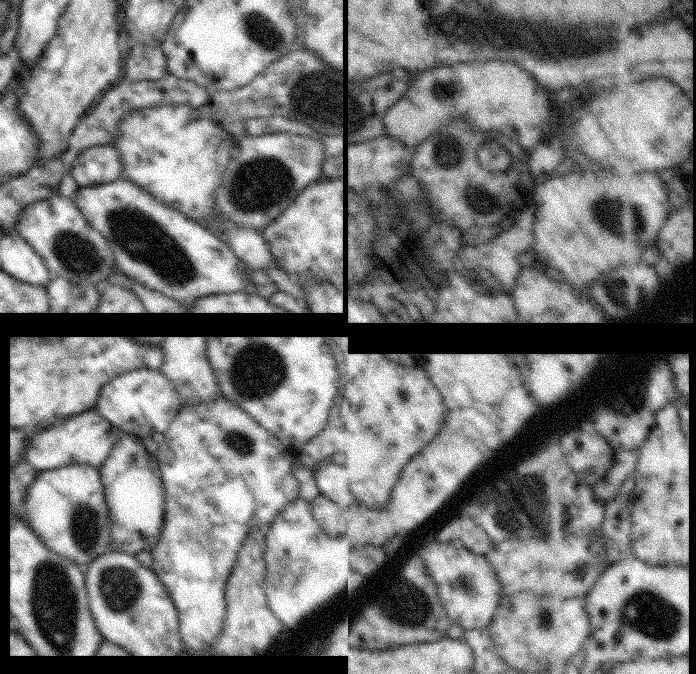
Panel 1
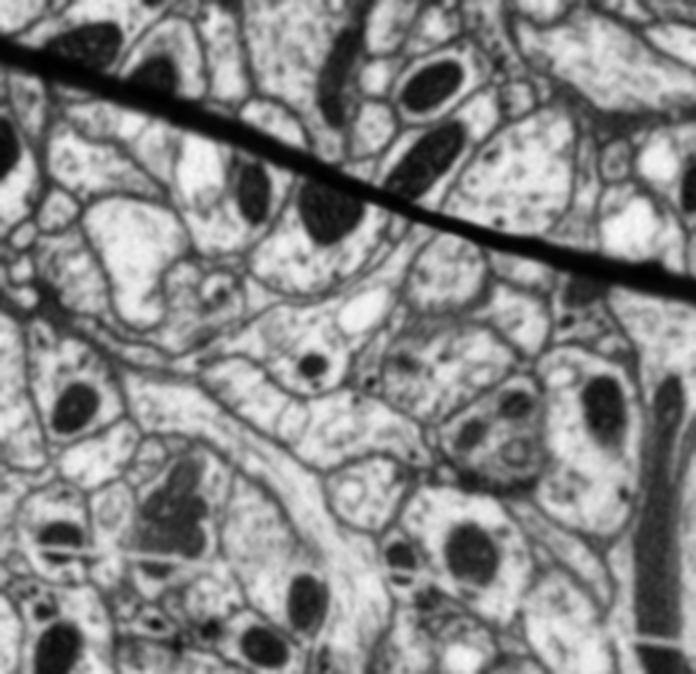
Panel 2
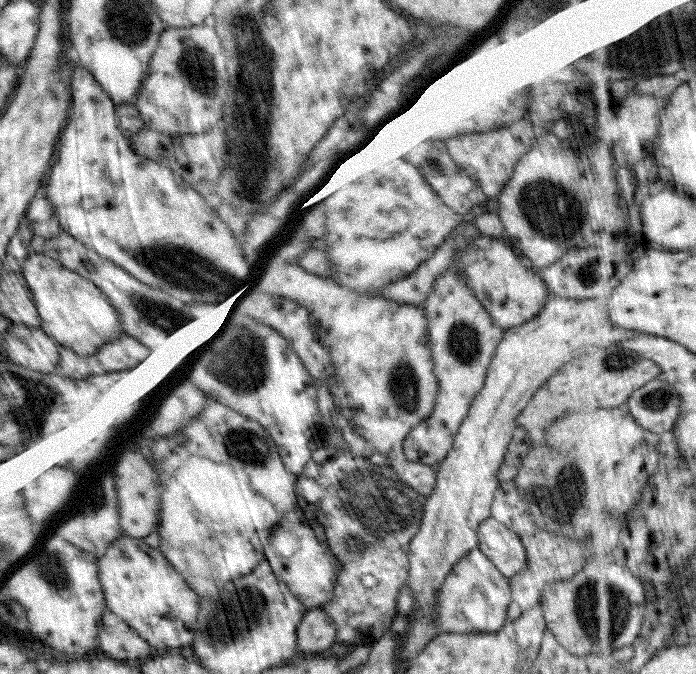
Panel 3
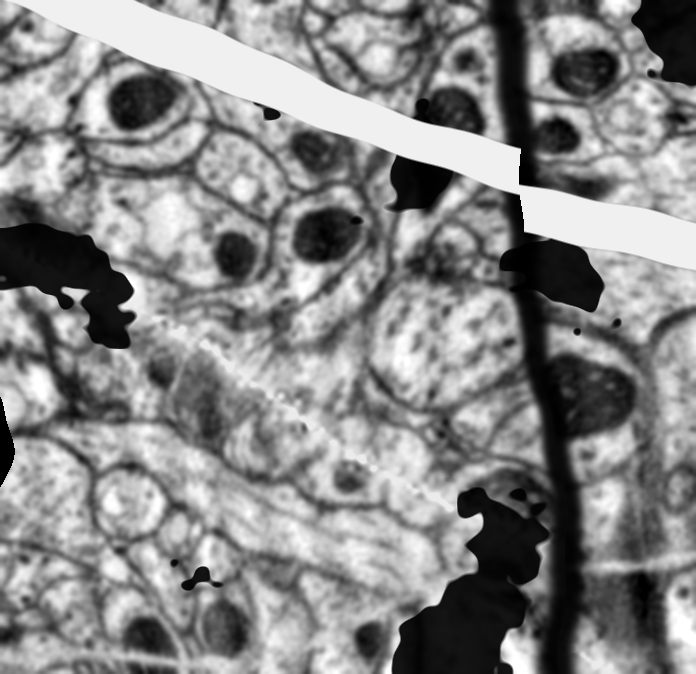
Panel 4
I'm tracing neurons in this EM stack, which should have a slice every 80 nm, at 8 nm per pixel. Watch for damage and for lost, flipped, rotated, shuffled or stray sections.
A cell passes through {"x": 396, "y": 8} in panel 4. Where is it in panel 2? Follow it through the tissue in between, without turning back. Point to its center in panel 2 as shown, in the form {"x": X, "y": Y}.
{"x": 436, "y": 24}

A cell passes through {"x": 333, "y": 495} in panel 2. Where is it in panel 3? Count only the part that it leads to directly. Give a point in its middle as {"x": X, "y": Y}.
{"x": 512, "y": 292}

